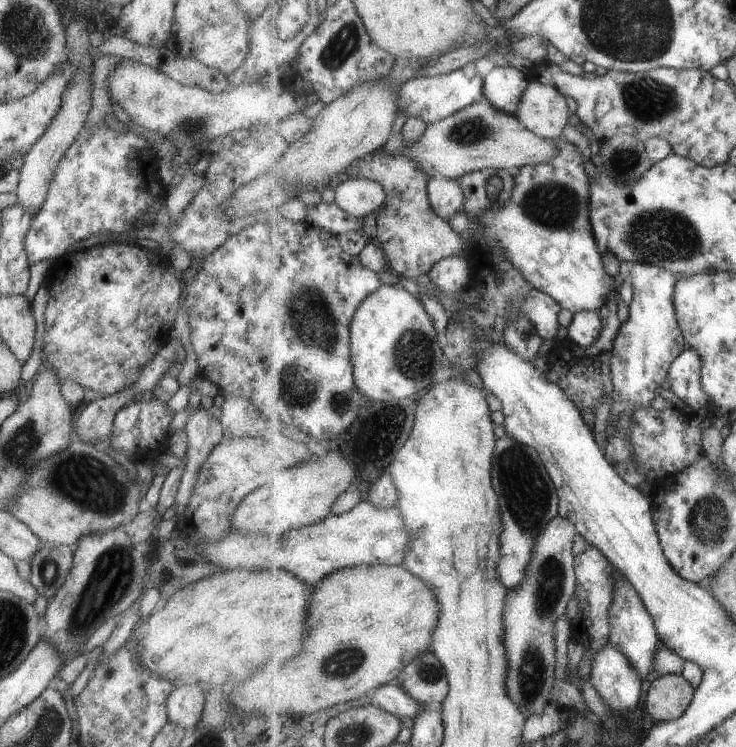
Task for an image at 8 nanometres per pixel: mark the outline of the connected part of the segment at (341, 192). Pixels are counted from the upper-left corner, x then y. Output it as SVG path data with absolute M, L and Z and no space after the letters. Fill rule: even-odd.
M345 177L334 184L334 189L335 202L362 219L373 210L380 210L387 198L387 191L380 182L361 177Z

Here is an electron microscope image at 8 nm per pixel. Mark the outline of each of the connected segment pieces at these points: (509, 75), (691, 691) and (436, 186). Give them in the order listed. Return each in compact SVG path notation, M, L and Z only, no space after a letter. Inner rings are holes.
M494 67L484 78L486 99L502 113L515 115L531 81L515 67Z
M682 674L657 677L647 690L646 711L657 722L681 718L692 705L696 690Z
M443 176L431 178L428 182L428 193L435 212L445 220L452 219L464 210L465 191L457 179Z

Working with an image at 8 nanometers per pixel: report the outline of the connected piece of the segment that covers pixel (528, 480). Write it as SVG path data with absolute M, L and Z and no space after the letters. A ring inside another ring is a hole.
M509 435L496 440L492 483L500 496L501 514L504 518L501 538L504 556L498 565L498 571L502 581L512 591L526 582L528 567L534 560L537 539L553 518L560 514L560 496L540 453Z

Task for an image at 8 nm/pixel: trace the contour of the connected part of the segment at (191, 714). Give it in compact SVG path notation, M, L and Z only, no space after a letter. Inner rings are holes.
M186 684L174 687L166 700L166 715L170 723L190 731L200 719L204 705L204 687Z

